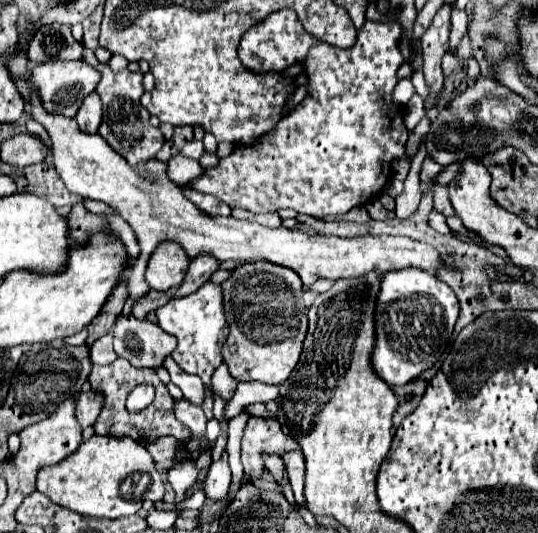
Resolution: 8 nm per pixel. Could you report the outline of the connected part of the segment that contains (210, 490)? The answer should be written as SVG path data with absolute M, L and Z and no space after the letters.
M223 450L221 458L209 466L207 480L205 480L203 488L205 488L205 494L209 500L219 500L227 494L229 484L231 484L231 470L227 464L227 452Z

